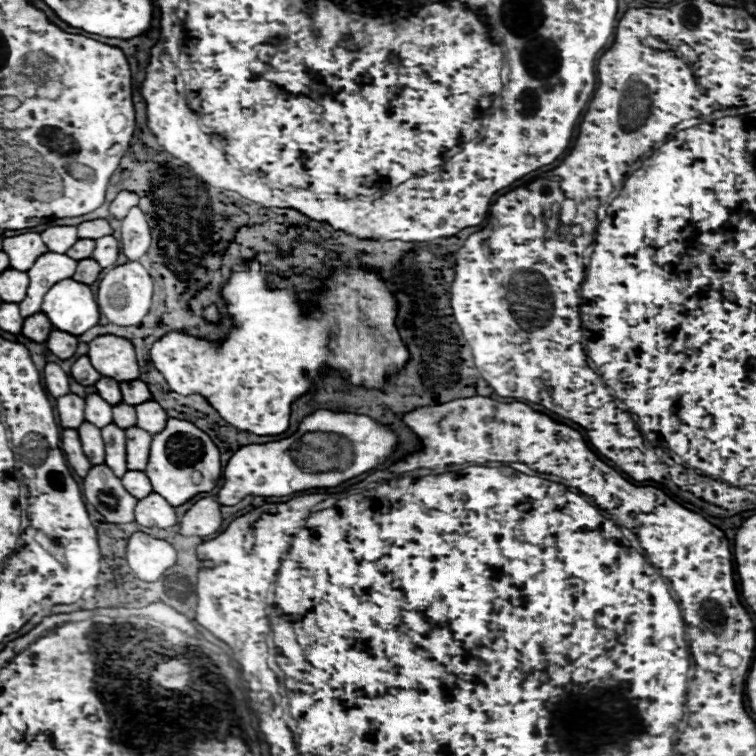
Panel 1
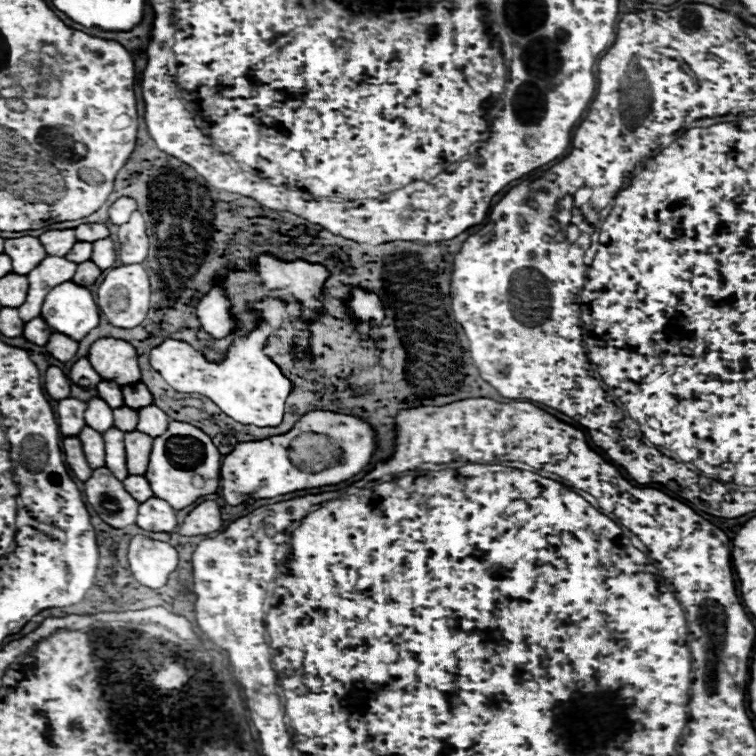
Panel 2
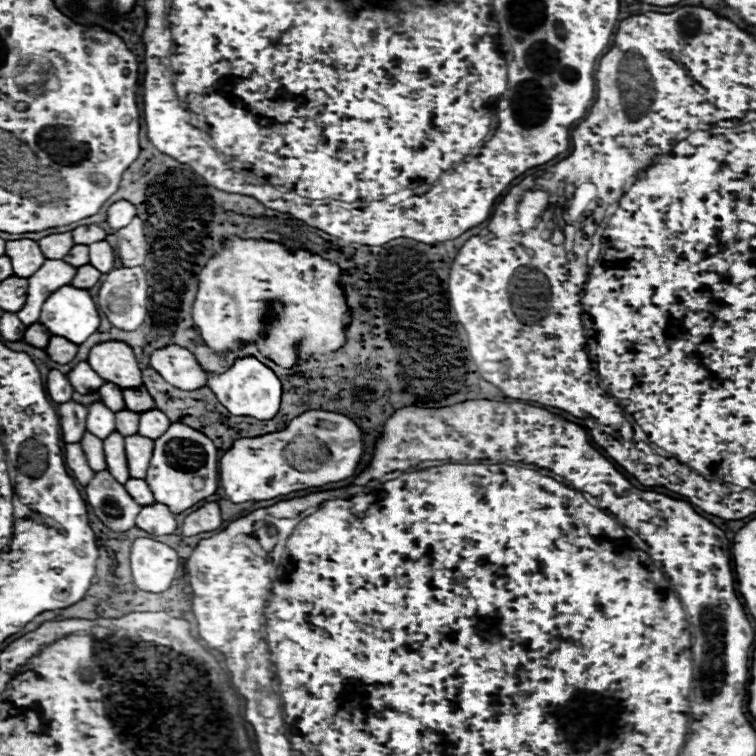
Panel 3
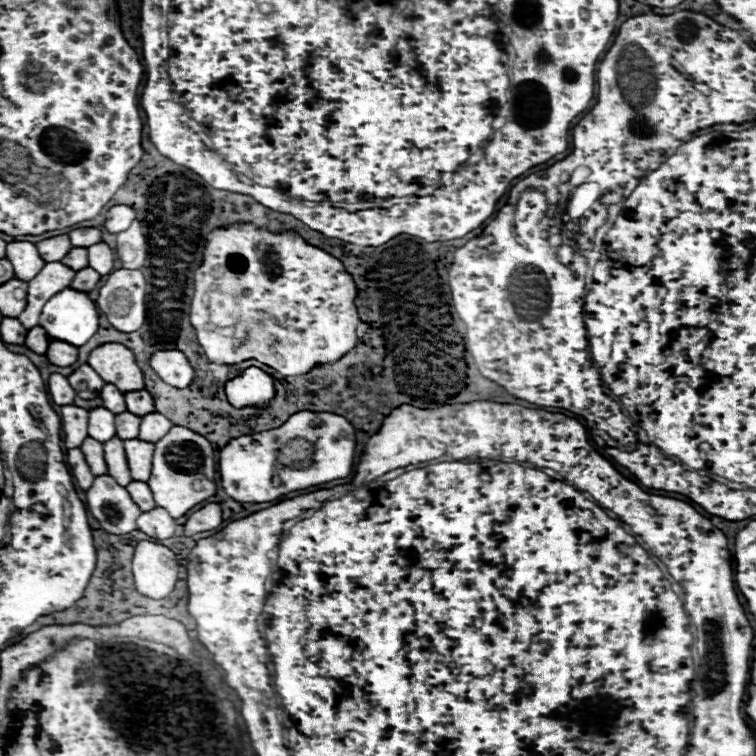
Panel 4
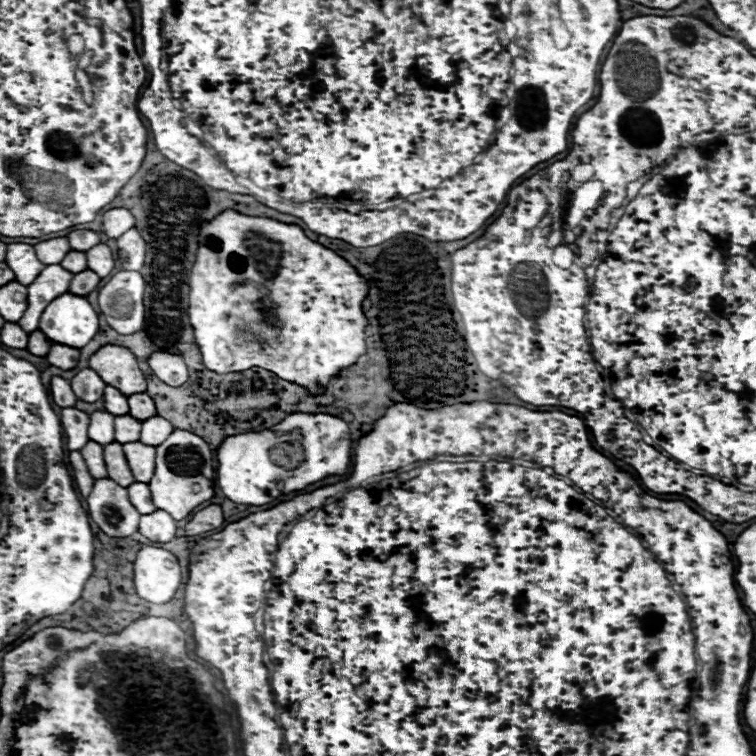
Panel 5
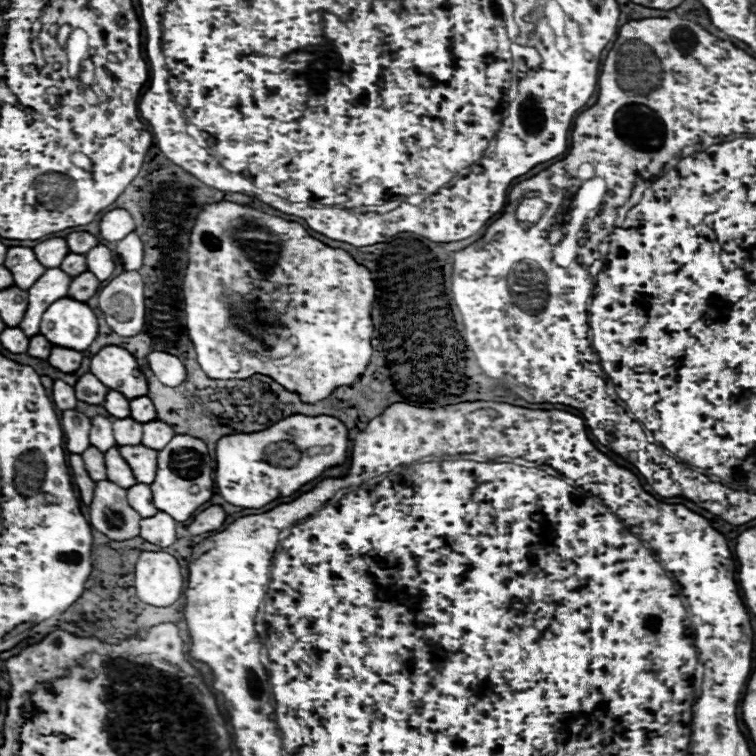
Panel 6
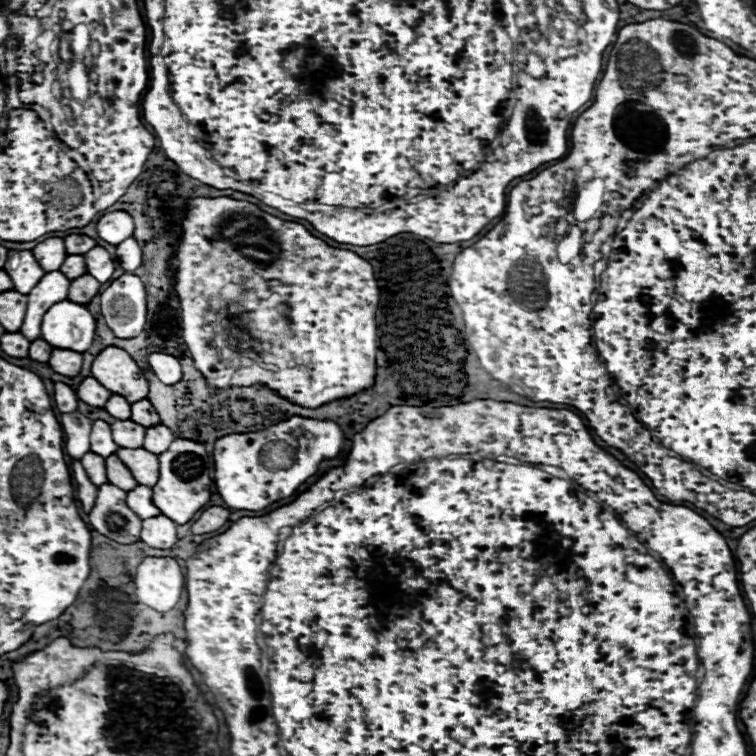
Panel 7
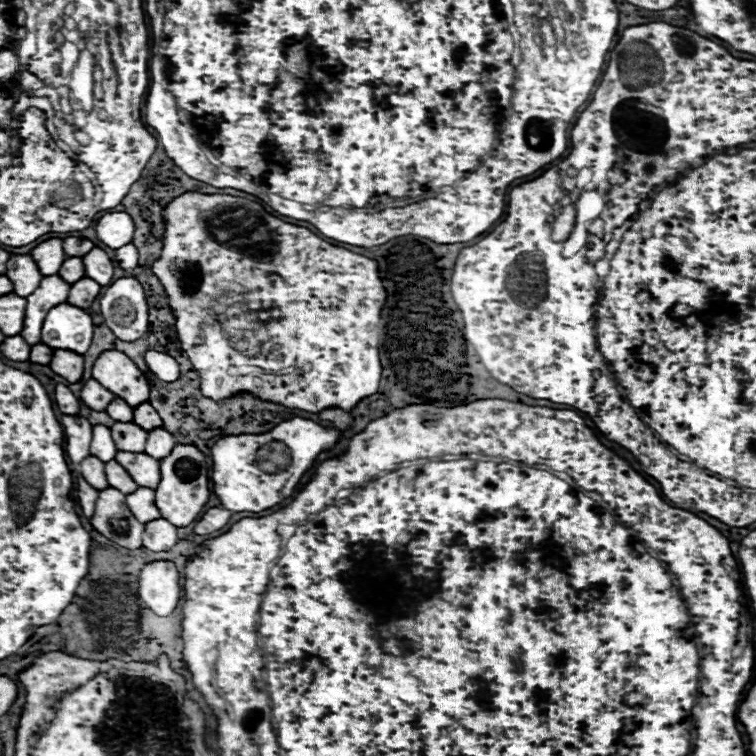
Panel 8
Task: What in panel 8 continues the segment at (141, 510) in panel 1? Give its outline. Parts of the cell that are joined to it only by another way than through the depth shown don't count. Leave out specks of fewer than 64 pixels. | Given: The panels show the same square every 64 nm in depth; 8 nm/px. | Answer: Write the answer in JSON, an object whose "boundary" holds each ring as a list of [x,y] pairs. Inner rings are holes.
{"boundary":[[[164,518],[152,520],[144,524],[144,534],[142,534],[144,546],[148,550],[154,552],[164,552],[170,550],[176,542],[178,542],[178,534],[176,534],[176,526],[166,522]]]}

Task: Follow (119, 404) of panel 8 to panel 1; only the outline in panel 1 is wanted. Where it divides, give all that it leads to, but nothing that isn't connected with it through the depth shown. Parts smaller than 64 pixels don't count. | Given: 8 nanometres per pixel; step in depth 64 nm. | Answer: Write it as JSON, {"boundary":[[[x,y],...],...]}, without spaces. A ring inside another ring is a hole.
{"boundary":[[[102,376],[102,378],[96,382],[96,390],[98,390],[98,394],[100,394],[110,406],[116,406],[116,404],[122,402],[120,384],[118,384],[114,378],[106,378],[106,376]]]}

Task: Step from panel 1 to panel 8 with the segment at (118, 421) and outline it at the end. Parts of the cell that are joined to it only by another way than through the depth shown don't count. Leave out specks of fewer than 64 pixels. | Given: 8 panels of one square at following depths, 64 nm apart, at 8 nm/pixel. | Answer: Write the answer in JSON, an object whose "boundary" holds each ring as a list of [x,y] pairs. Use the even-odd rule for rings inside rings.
{"boundary":[[[116,422],[114,426],[110,426],[110,432],[112,432],[112,440],[118,450],[144,452],[144,446],[146,446],[144,442],[148,434],[134,422]]]}

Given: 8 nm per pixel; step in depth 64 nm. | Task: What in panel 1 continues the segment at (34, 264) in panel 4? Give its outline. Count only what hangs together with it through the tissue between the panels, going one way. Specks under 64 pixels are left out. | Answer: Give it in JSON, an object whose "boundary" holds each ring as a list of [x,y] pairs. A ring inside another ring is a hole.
{"boundary":[[[26,232],[20,236],[10,236],[2,240],[2,250],[10,258],[10,266],[16,270],[28,270],[34,260],[44,254],[48,248],[42,242],[42,236],[38,232]]]}

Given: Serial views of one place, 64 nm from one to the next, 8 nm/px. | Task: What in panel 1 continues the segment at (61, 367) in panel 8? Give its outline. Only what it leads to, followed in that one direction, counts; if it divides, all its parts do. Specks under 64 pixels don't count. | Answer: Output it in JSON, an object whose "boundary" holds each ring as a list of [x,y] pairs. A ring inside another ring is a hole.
{"boundary":[[[52,330],[46,340],[46,346],[52,354],[66,360],[66,358],[74,356],[76,346],[78,346],[78,338],[74,338],[74,334],[66,334],[62,330]]]}

